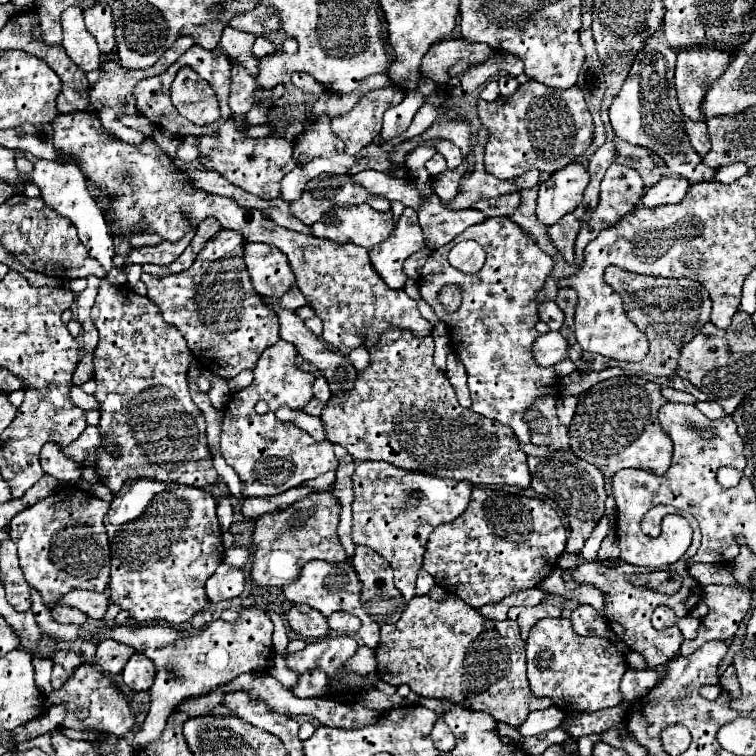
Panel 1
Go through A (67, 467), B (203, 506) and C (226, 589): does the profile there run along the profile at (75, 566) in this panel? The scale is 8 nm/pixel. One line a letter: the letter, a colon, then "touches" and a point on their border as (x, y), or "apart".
A: touches (69, 486)
B: touches (109, 547)
C: apart

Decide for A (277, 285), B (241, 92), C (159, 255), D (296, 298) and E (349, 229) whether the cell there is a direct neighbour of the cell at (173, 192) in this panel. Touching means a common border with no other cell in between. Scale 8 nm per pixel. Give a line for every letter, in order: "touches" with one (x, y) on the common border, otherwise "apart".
A: touches (278, 251)
B: apart
C: touches (182, 236)
D: touches (302, 293)
E: touches (339, 242)

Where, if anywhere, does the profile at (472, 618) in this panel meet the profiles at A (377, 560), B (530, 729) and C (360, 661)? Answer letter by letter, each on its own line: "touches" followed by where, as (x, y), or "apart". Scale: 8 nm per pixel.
A: touches (399, 617)
B: touches (533, 711)
C: touches (375, 660)

